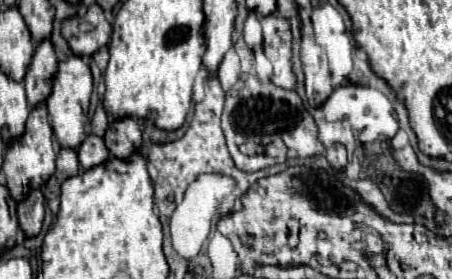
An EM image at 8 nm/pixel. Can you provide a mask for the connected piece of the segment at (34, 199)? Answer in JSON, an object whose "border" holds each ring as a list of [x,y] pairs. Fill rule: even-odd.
{"border":[[[32,190],[28,198],[18,204],[18,222],[26,238],[38,234],[44,222],[44,196],[40,190]]]}

